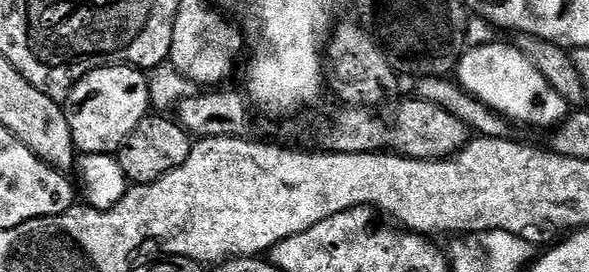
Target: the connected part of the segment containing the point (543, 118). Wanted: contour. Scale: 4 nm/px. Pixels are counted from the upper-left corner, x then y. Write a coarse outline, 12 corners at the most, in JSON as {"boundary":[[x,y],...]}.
{"boundary":[[518,48],[463,52],[461,87],[507,121],[553,129],[568,115]]}

